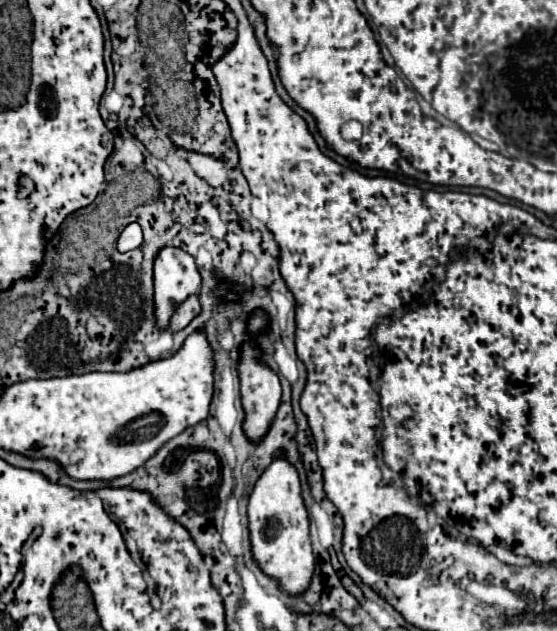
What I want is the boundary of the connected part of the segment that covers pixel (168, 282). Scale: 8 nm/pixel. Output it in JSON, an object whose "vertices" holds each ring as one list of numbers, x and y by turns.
{"vertices":[[163,248,155,260,155,316,163,330,175,308,201,286,193,256,181,248]]}

